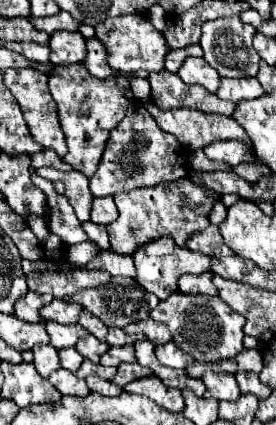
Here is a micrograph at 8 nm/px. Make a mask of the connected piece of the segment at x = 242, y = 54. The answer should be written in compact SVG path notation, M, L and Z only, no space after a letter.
M223 16L217 20L209 20L203 26L199 46L203 48L203 58L209 66L213 66L219 76L225 78L243 78L243 76L255 76L259 70L259 54L253 48L253 36L257 30L253 26L241 22L239 16Z

